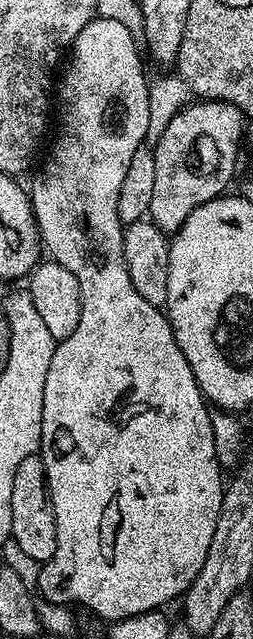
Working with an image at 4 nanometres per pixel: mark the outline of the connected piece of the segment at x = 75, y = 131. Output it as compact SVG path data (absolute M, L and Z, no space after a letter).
M98 16L90 20L88 26L84 26L84 30L80 30L80 34L75 38L72 45L72 53L74 57L70 60L70 65L66 68L66 73L61 73L60 79L56 84L56 112L58 108L59 116L56 116L56 128L58 124L58 137L54 140L54 145L50 148L50 161L42 168L42 173L34 180L34 185L29 185L28 195L30 204L34 207L34 221L38 223L38 234L41 243L50 253L49 259L54 260L60 266L64 266L68 270L72 270L72 274L76 274L76 282L80 282L80 290L82 291L82 309L80 310L80 322L76 326L76 330L72 330L72 334L68 334L68 338L57 341L54 353L52 354L52 366L48 366L48 378L44 382L44 414L42 415L42 443L40 452L43 457L49 458L46 460L46 487L50 490L50 501L54 507L54 517L56 518L56 554L50 560L56 566L58 572L62 572L62 588L70 588L70 596L78 596L78 606L83 609L87 608L90 612L95 612L100 619L105 622L113 622L115 620L127 620L136 614L144 614L145 612L153 612L161 609L162 604L166 604L169 600L185 597L188 589L192 586L192 582L200 574L200 570L204 566L204 558L208 558L208 546L212 546L212 534L216 534L216 518L220 518L220 502L224 491L224 469L218 463L216 458L216 446L214 445L214 431L212 430L212 412L208 407L208 401L203 396L200 386L196 382L196 378L192 374L192 366L188 366L188 358L184 358L184 354L180 350L180 346L174 337L174 331L167 320L165 311L162 308L152 306L152 302L147 302L145 298L140 298L140 294L136 294L136 286L132 286L132 278L128 278L128 266L124 258L124 238L122 233L124 225L117 213L117 200L120 198L120 190L124 183L124 176L128 174L129 162L132 161L132 156L136 153L138 147L147 143L148 137L146 131L150 125L150 90L151 85L146 84L146 72L142 69L142 56L140 51L139 41L132 38L132 34L128 30L128 26L124 26L124 22L116 22L112 18L104 18Z

